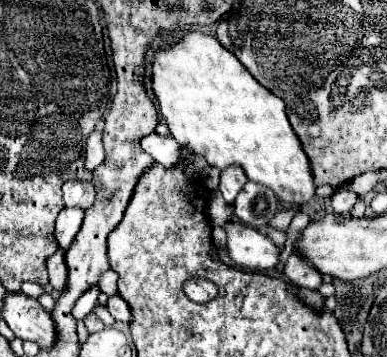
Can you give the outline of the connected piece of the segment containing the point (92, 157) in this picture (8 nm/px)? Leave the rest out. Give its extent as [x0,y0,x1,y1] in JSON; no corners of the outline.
[85,129,105,171]

